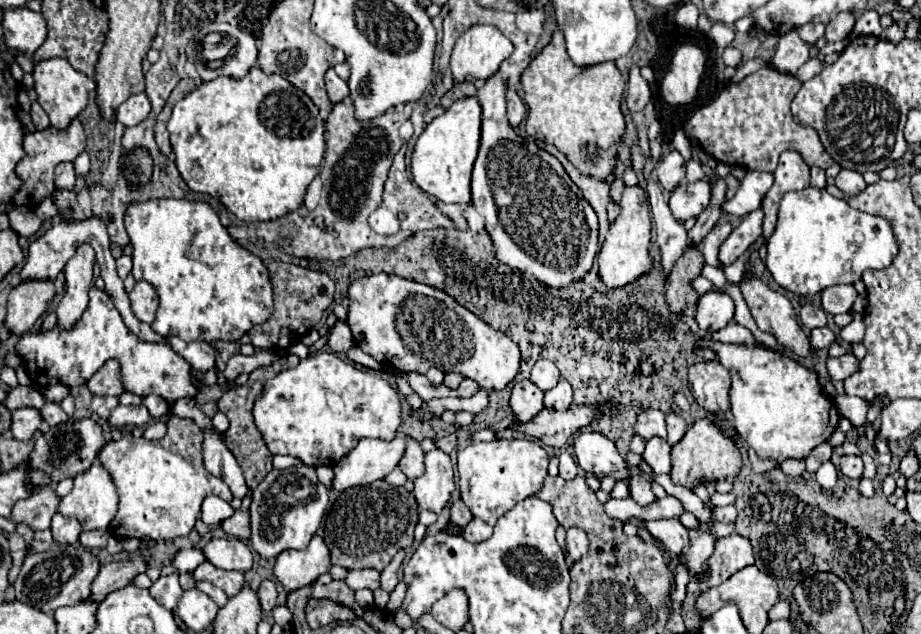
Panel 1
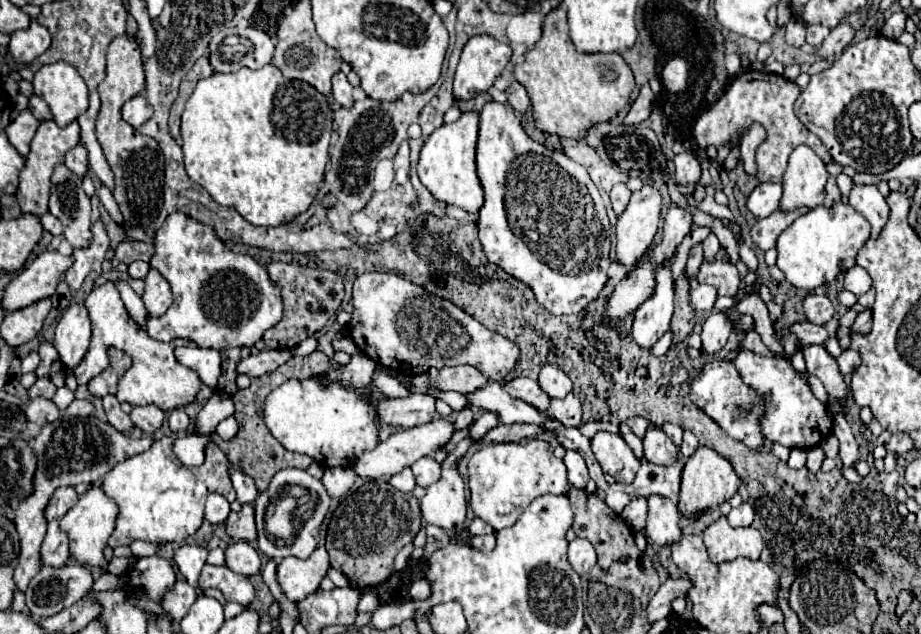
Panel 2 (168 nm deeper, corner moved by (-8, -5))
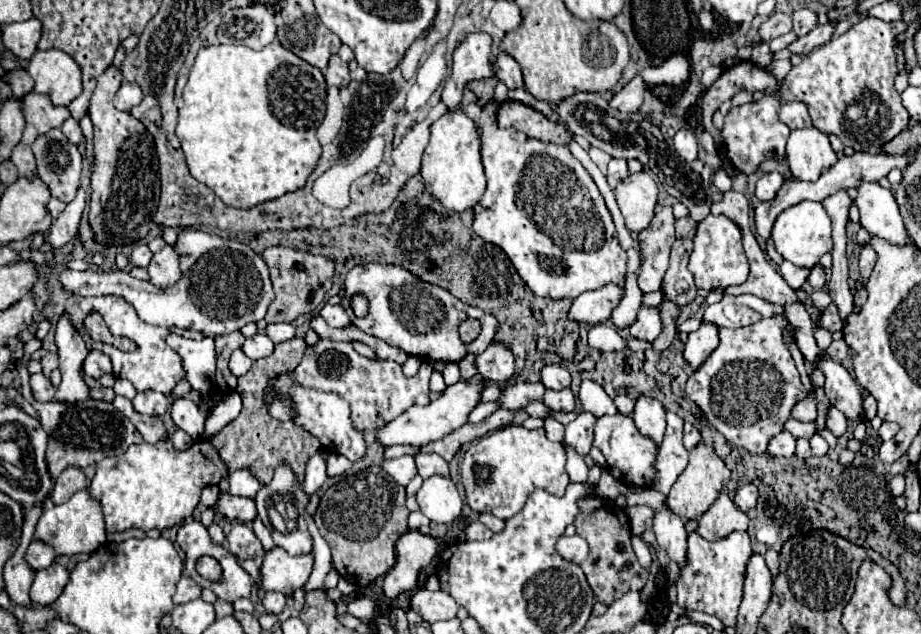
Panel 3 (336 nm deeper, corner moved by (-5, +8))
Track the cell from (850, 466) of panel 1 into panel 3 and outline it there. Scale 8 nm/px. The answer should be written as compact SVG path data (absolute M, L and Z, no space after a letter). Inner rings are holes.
M827 408L827 428L835 434L835 436L841 436L847 432L847 420L843 416L843 412L839 412L837 408Z

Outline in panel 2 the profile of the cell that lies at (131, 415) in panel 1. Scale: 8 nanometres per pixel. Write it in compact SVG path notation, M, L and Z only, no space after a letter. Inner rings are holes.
M144 405L144 407L134 407L130 413L130 419L134 427L142 429L144 433L152 435L156 429L160 429L164 421L164 411L160 411L156 405Z

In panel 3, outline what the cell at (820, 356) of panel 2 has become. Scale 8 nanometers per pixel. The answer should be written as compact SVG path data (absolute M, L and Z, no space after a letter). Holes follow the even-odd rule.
M823 356L815 368L821 368L821 372L825 374L825 386L823 388L825 388L829 402L835 408L839 408L847 416L847 420L855 420L855 422L861 420L867 424L869 420L865 416L861 388L851 378L847 368L843 368L839 362L831 360L829 356Z

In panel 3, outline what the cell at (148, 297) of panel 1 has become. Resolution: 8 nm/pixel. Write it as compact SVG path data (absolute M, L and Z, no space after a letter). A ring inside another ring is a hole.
M165 246L161 252L153 254L153 260L151 260L147 270L149 270L149 276L151 276L151 284L155 284L159 288L173 286L181 278L179 256L177 256L175 248Z

